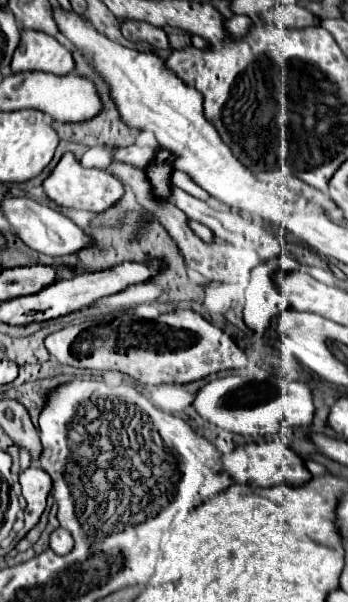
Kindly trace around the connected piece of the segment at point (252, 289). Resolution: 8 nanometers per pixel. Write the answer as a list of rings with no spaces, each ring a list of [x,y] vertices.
[[[253,271],[251,281],[245,289],[245,309],[243,319],[245,325],[257,333],[265,335],[279,313],[287,311],[291,305],[281,297],[277,283],[271,281],[269,275],[263,275],[263,271]]]

